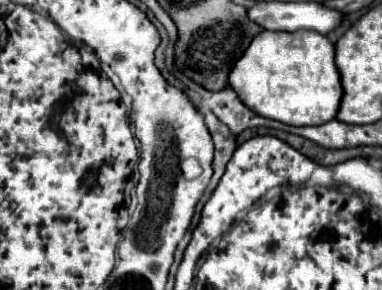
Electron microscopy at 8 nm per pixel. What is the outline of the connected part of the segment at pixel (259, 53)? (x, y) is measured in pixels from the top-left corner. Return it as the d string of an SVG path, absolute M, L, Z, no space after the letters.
M261 31L255 35L255 41L245 49L243 57L235 63L235 69L229 73L229 87L237 97L261 117L269 117L287 125L321 125L335 119L343 87L339 81L339 71L335 67L335 47L333 43L315 31Z

